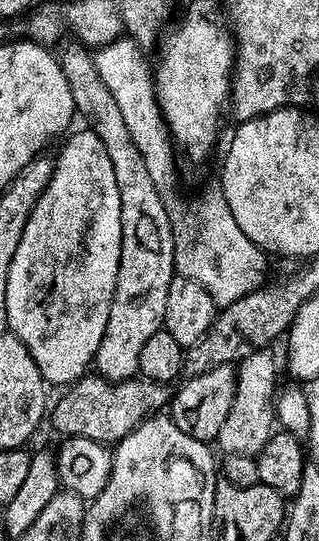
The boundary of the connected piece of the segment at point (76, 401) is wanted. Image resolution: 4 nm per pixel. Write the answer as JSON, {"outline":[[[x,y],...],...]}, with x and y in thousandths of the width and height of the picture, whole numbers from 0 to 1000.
{"outline":[[[304,693],[248,697],[197,726],[207,728],[172,749],[166,743],[150,778],[207,808],[260,808],[323,819],[382,815],[436,782],[517,758],[539,739],[530,710],[455,701],[329,704]]]}

